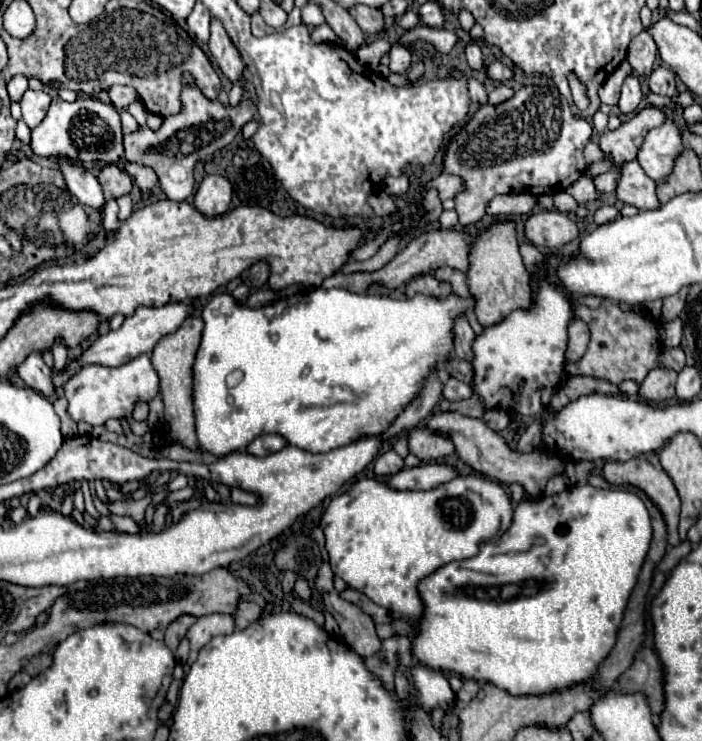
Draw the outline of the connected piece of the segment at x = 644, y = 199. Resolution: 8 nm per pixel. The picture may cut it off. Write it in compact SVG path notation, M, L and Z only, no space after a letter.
M627 161L625 163L625 175L627 175L627 189L629 193L617 195L623 203L635 205L637 209L651 209L659 207L659 199L655 195L655 181L645 175L641 165L637 161Z

